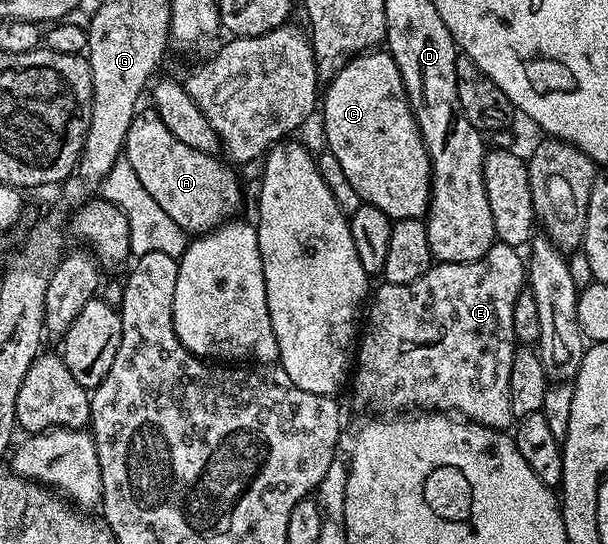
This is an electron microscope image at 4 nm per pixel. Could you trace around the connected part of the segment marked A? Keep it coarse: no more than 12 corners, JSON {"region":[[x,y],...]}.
{"region":[[137,110],[123,158],[166,217],[199,237],[229,222],[241,180]]}

